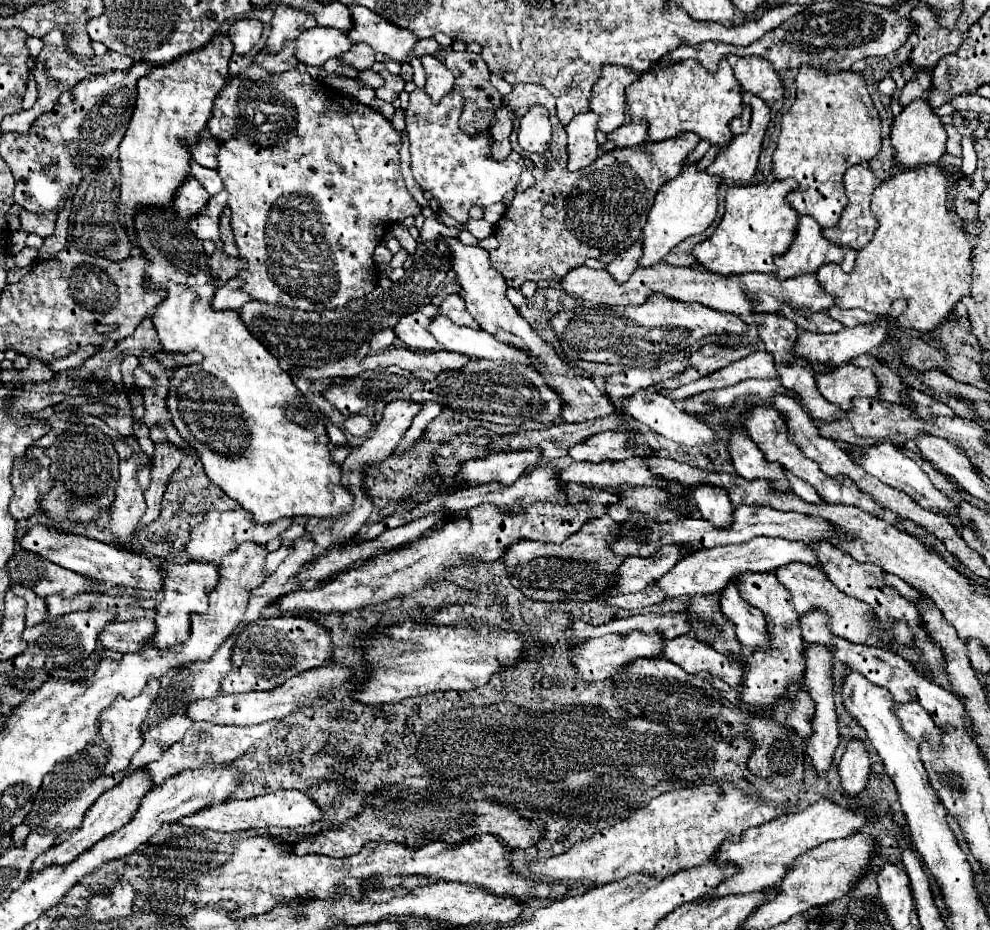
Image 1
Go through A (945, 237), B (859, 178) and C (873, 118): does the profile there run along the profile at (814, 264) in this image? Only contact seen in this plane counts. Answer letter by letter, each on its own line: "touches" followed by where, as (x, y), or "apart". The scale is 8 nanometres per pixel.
A: touches (839, 265)
B: touches (837, 243)
C: touches (813, 218)

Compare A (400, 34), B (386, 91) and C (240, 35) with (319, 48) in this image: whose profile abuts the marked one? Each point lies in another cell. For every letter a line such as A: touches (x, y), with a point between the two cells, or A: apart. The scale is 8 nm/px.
A: touches (348, 38)
B: apart
C: apart

